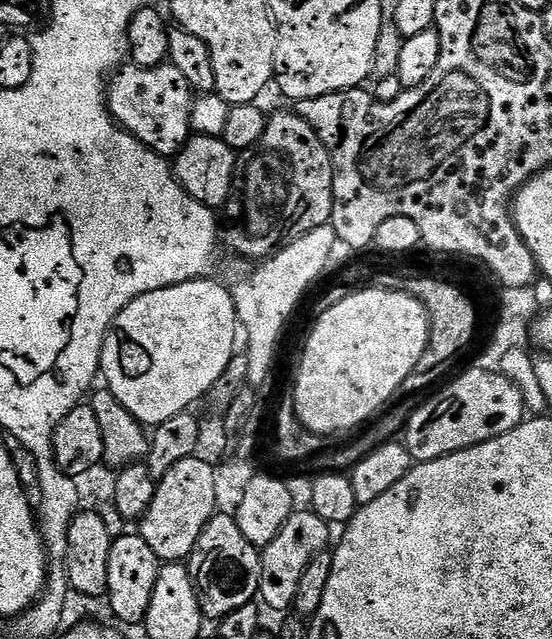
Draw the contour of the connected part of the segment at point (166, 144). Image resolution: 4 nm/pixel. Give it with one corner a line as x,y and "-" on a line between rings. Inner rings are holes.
124,64
111,75
106,86
108,111
121,128
133,134
142,144
169,160
175,159
192,133
194,92
186,84
186,76
171,64
138,66

